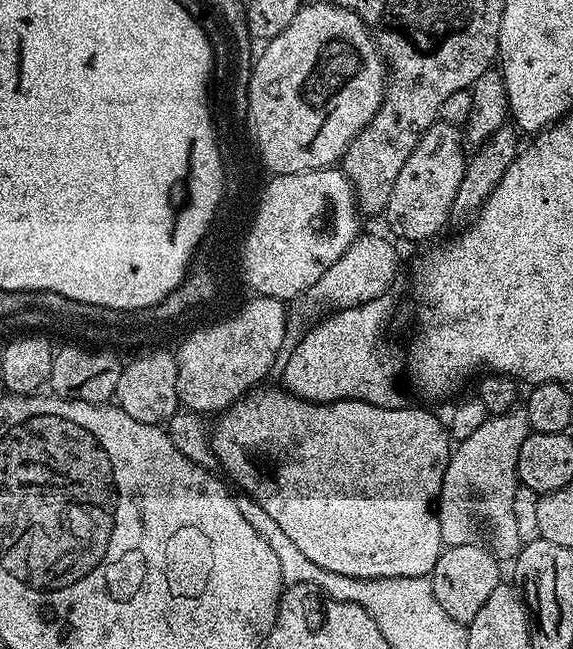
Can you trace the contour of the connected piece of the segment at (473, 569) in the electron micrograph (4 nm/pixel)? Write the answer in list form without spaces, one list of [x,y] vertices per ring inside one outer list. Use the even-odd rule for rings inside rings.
[[[471,542],[453,548],[445,547],[441,551],[434,570],[430,573],[434,598],[438,598],[438,606],[450,614],[462,625],[467,625],[482,610],[486,598],[490,598],[494,586],[502,583],[500,576],[501,561],[497,559],[495,551],[491,547],[483,548],[477,542]]]

